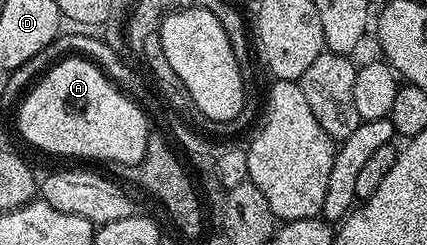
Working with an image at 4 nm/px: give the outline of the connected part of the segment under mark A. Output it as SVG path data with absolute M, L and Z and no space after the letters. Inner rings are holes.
M71 55L66 59L56 60L54 65L42 74L26 90L25 96L22 98L21 104L18 106L19 109L19 133L32 145L35 149L44 149L47 153L60 153L63 157L88 157L91 161L105 161L105 163L115 162L123 165L136 165L138 161L145 155L147 150L147 132L149 130L148 114L144 112L142 108L127 93L123 92L122 89L113 81L102 68L94 60L87 59L89 61L82 61L84 59L79 55Z

